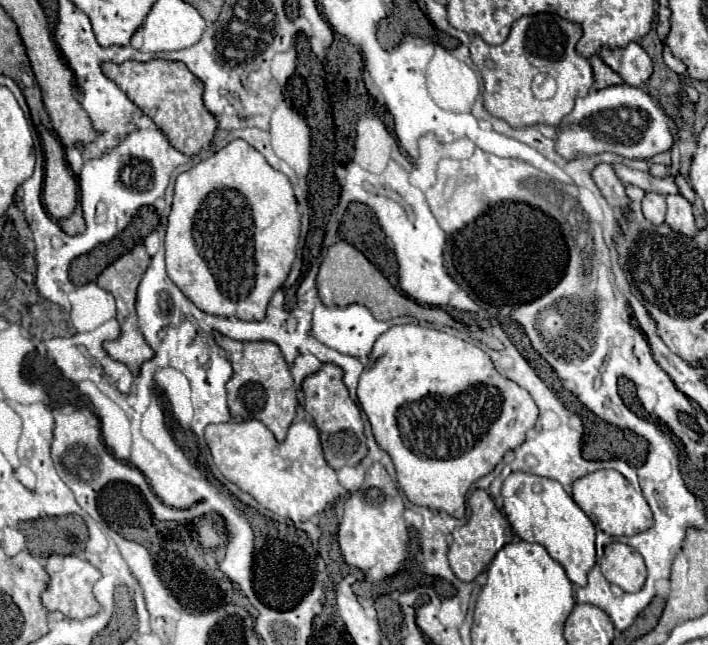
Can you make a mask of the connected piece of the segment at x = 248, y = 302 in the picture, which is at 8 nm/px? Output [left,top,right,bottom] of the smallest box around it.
[165,140,301,320]

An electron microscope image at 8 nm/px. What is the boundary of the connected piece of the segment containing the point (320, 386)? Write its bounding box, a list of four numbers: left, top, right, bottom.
[303,364,367,470]

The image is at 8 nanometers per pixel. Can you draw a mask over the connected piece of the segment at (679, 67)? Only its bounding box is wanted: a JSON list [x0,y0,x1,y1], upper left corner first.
[663,42,687,76]

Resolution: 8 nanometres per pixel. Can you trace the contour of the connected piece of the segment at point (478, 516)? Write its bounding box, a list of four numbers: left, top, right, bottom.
[449,490,513,582]

